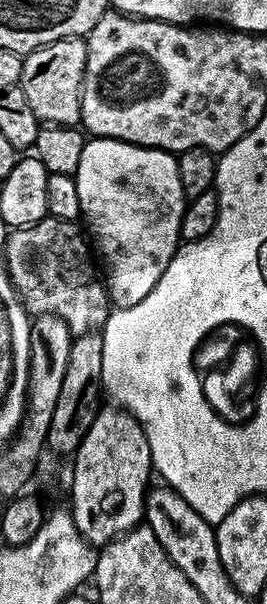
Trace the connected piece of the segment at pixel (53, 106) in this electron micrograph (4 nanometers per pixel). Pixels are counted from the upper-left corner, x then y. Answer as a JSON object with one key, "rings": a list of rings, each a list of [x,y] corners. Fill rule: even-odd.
{"rings":[[[80,38],[50,42],[24,56],[18,87],[26,94],[34,114],[44,124],[80,124],[80,91],[86,68],[87,43]]]}

